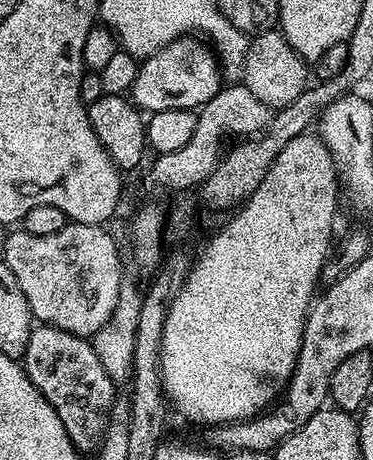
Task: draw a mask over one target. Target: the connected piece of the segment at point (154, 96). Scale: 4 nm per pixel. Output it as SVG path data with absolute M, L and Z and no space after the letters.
M193 38L174 40L140 63L139 73L133 82L129 99L136 108L150 114L161 110L198 110L209 98L218 94L220 61L208 48L197 44Z

